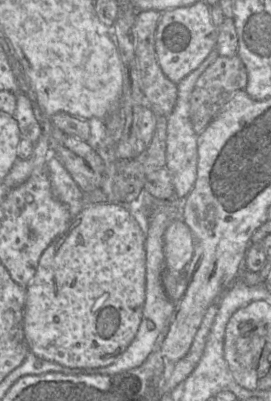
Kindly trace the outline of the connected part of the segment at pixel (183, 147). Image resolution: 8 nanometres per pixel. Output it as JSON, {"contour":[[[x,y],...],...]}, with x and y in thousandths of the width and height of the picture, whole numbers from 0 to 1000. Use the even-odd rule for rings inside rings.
{"contour":[[[727,172],[675,195],[657,209],[657,237],[646,267],[635,282],[616,292],[616,342],[613,342],[613,414],[609,419],[631,436],[635,456],[646,471],[646,496],[679,499],[716,466],[727,444],[727,344],[701,289],[701,239],[708,212],[668,214],[672,202],[686,202]]]}

